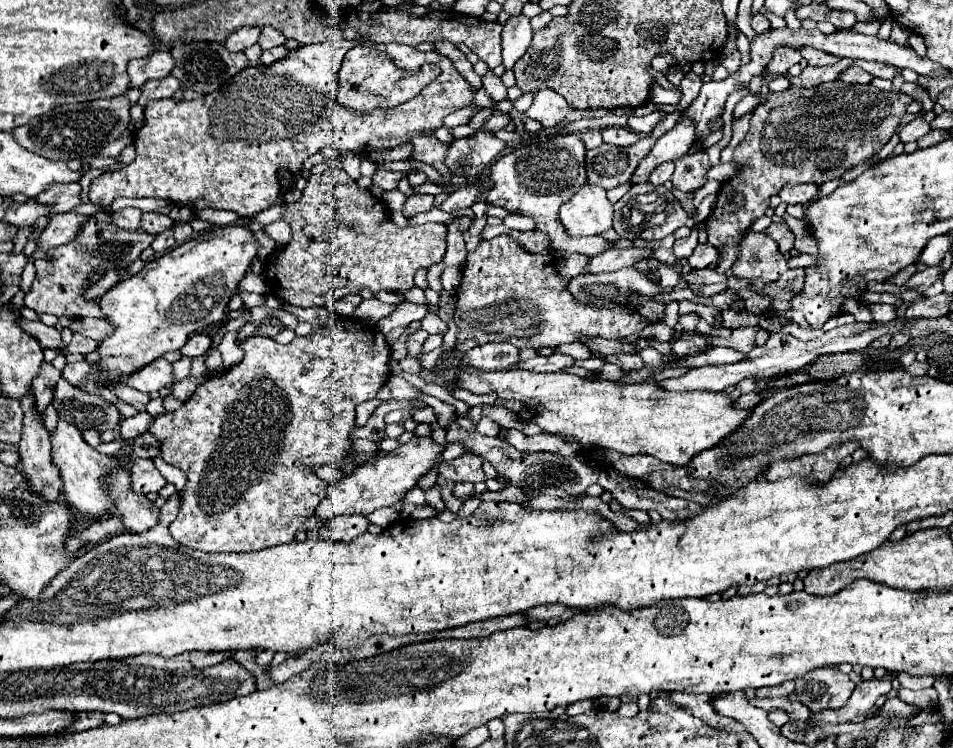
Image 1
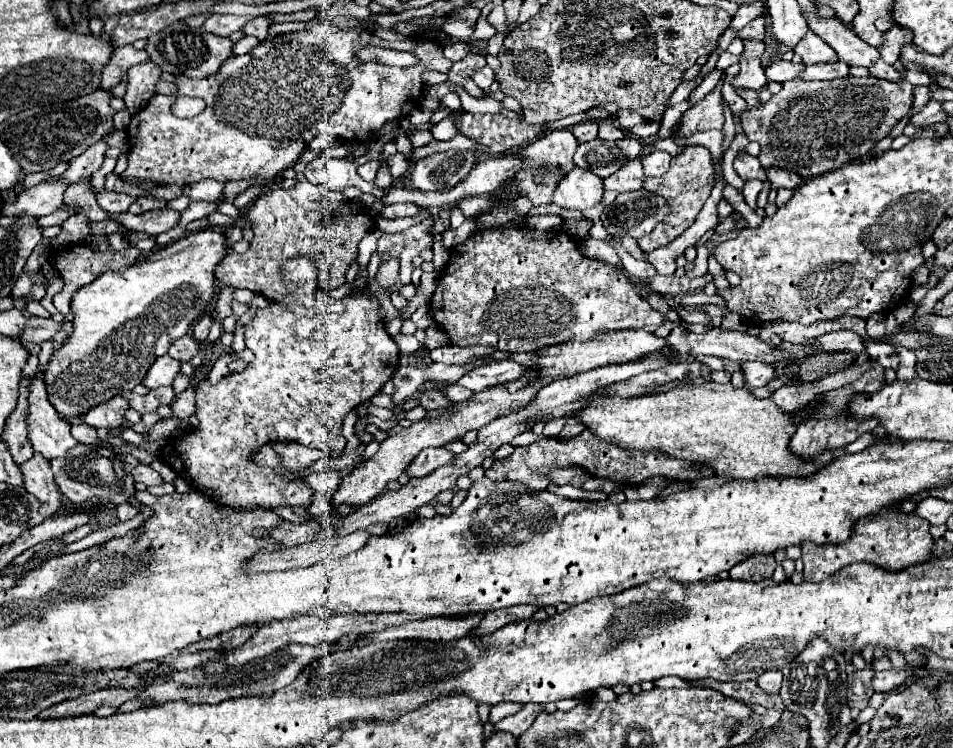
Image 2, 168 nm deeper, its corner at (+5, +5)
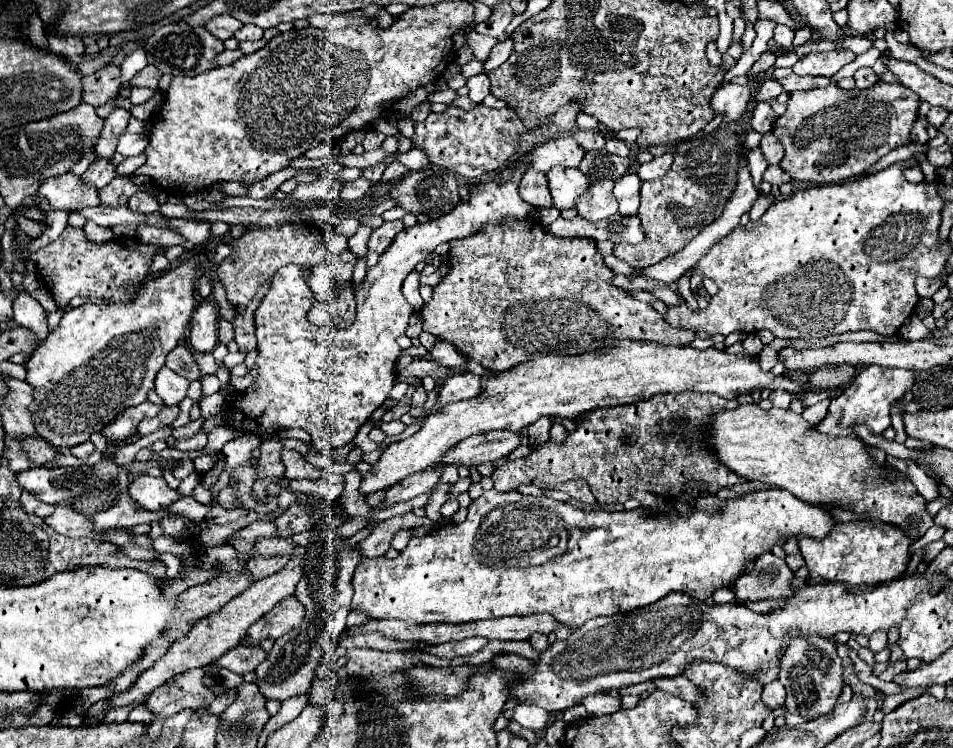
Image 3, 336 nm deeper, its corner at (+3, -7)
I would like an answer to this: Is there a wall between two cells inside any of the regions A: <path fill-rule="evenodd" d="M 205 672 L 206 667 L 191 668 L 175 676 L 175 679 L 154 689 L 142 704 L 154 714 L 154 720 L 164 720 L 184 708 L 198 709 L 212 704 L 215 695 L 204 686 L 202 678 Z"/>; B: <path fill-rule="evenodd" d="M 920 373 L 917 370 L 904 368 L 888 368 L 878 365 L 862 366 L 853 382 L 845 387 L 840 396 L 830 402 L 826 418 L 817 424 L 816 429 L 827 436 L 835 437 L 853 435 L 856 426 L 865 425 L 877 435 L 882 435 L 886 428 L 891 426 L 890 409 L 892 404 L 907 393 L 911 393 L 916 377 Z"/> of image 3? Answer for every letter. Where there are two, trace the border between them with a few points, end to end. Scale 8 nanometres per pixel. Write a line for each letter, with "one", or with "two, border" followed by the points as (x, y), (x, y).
A: one
B: one

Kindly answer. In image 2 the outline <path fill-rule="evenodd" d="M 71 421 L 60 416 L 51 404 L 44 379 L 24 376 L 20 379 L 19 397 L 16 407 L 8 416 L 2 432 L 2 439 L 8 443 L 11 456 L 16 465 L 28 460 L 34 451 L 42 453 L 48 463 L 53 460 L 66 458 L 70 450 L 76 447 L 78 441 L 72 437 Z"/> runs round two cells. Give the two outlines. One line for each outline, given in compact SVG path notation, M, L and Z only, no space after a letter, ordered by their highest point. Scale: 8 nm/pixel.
M24 376L20 379L19 397L16 407L8 416L2 432L2 439L8 443L11 456L16 465L22 464L34 454L34 448L29 439L29 397L30 385L34 378Z
M34 377L33 385L30 385L29 419L27 423L29 425L29 439L32 448L34 448L34 451L42 453L48 463L66 458L70 450L79 444L71 434L72 422L60 416L56 408L51 404L44 379L39 380Z

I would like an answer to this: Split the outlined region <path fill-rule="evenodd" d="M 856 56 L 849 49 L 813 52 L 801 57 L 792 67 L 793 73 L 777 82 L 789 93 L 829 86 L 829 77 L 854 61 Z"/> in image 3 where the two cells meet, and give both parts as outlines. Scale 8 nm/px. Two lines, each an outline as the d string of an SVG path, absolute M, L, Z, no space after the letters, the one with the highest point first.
M849 49L813 52L801 57L792 70L797 76L830 77L840 71L845 64L854 61L856 56Z
M792 73L777 80L785 92L808 91L814 88L821 88L831 84L829 77L823 76L797 76Z

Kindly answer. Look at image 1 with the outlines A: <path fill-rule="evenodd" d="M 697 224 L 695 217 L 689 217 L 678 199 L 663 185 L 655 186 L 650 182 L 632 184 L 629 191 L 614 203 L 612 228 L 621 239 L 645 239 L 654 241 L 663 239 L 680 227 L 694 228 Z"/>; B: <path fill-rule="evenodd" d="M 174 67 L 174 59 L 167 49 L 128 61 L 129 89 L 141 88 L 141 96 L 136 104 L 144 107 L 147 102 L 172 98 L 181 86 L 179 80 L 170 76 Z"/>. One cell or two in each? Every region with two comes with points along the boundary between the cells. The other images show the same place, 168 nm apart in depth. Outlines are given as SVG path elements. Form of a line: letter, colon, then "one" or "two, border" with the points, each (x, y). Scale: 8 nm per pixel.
A: one
B: two, border (169, 76), (146, 80), (139, 86)

